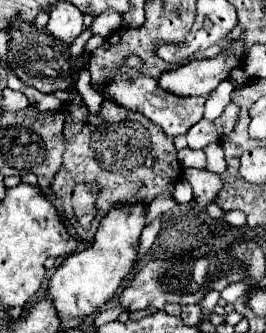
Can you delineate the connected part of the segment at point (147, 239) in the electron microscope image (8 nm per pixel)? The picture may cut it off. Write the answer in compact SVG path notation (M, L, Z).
M156 218L152 224L148 224L140 236L140 244L138 244L138 260L142 260L146 256L146 252L150 250L156 234L160 230L160 218Z

